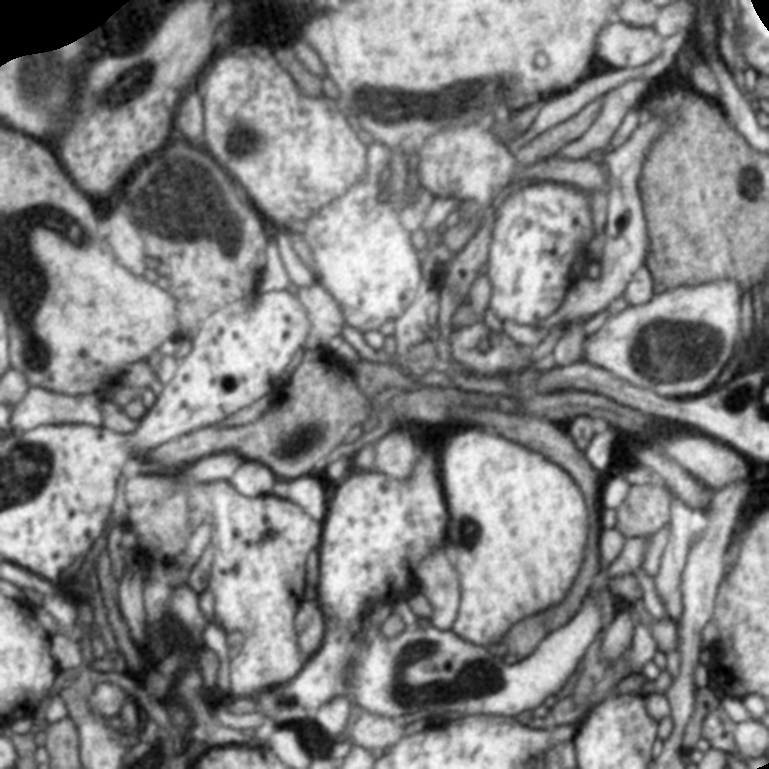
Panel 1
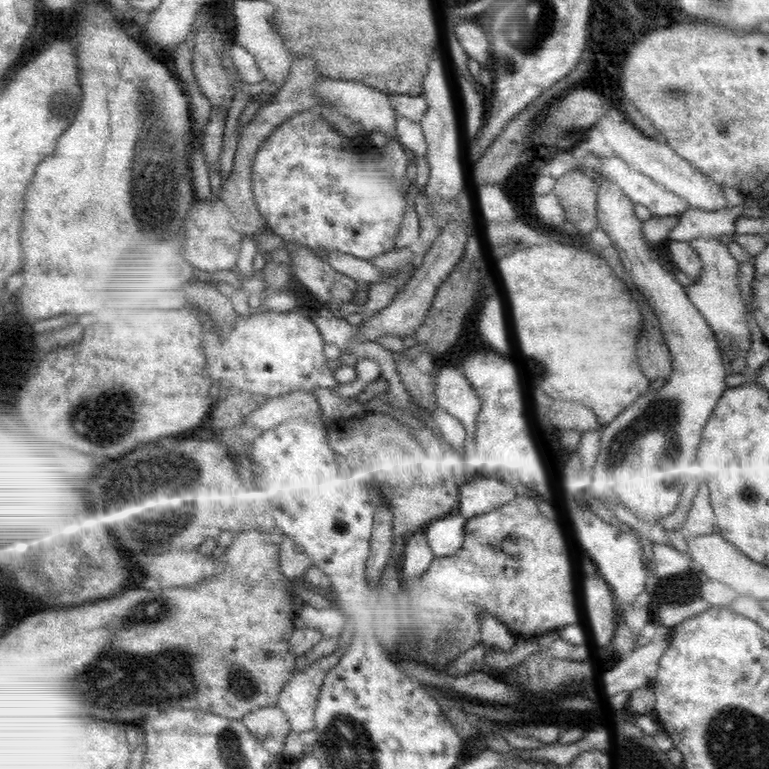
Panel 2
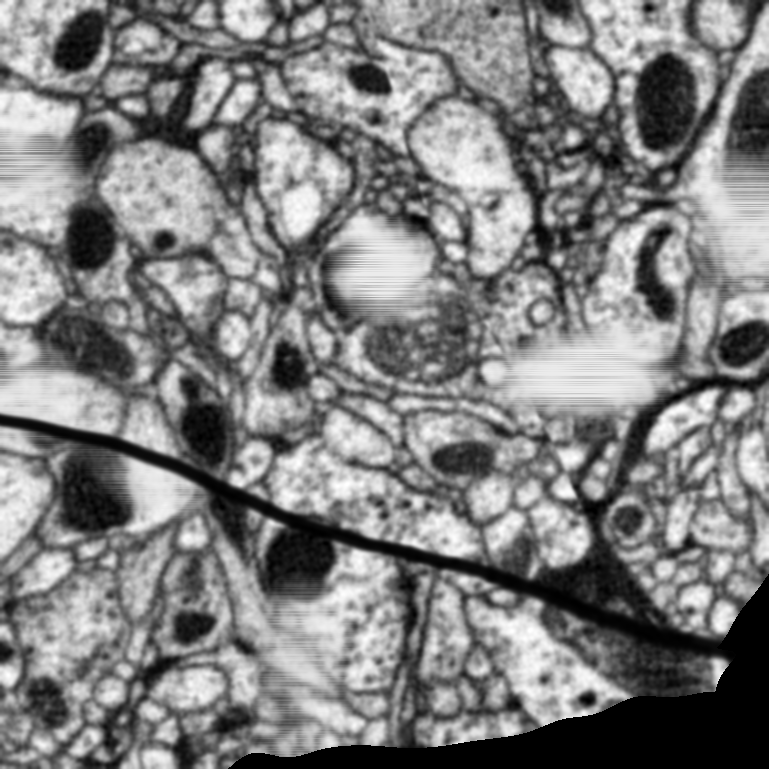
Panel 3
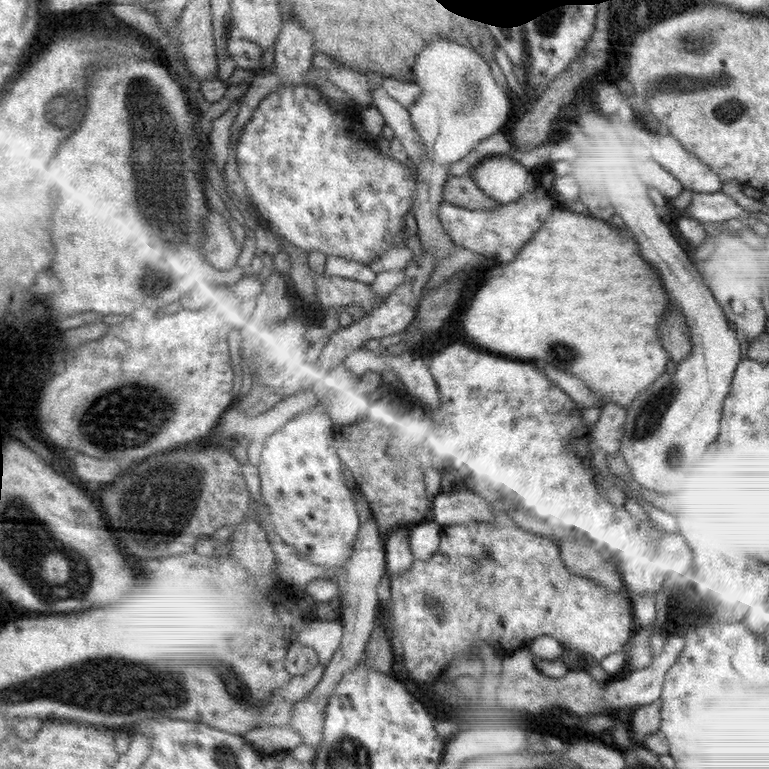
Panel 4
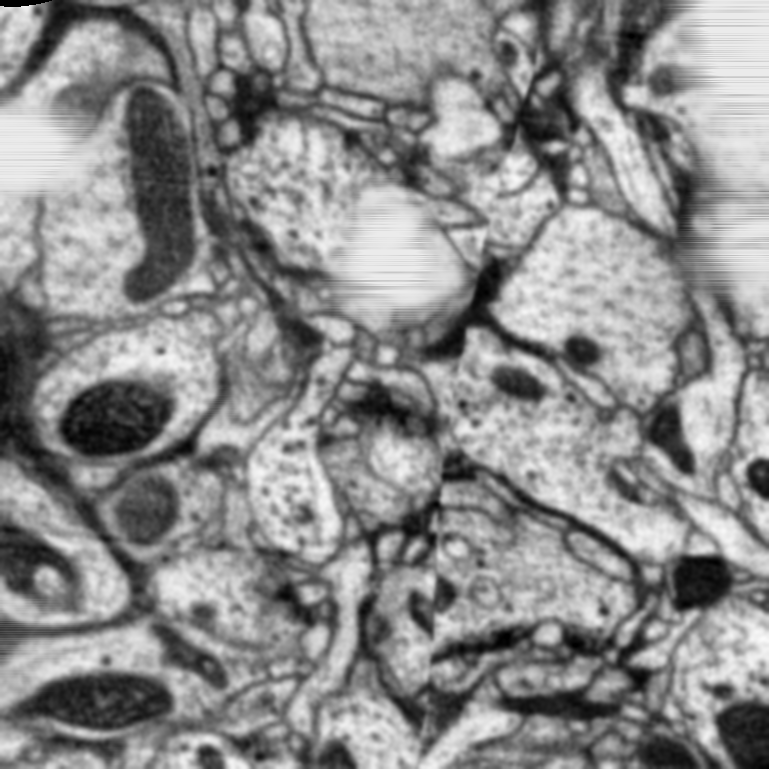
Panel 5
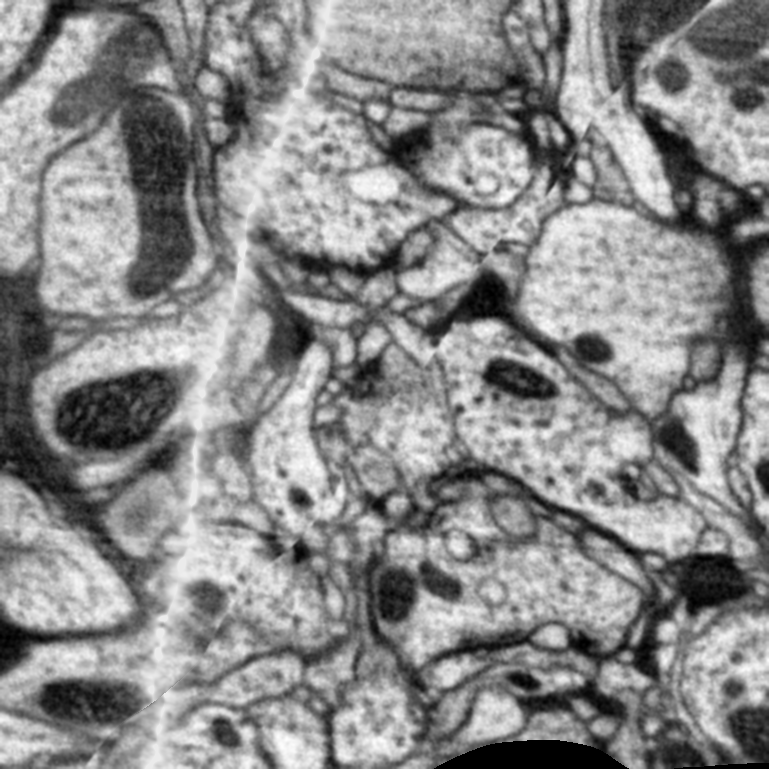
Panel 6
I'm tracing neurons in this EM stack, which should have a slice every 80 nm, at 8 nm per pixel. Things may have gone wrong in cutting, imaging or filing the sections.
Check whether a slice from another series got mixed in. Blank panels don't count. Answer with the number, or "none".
3

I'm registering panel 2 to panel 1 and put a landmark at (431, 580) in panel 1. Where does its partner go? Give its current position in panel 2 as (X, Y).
(550, 421)

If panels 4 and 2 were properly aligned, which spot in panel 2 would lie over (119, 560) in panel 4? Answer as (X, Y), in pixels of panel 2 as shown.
(124, 554)

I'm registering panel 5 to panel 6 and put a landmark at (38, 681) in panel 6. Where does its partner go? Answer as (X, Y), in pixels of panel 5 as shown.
(44, 679)

